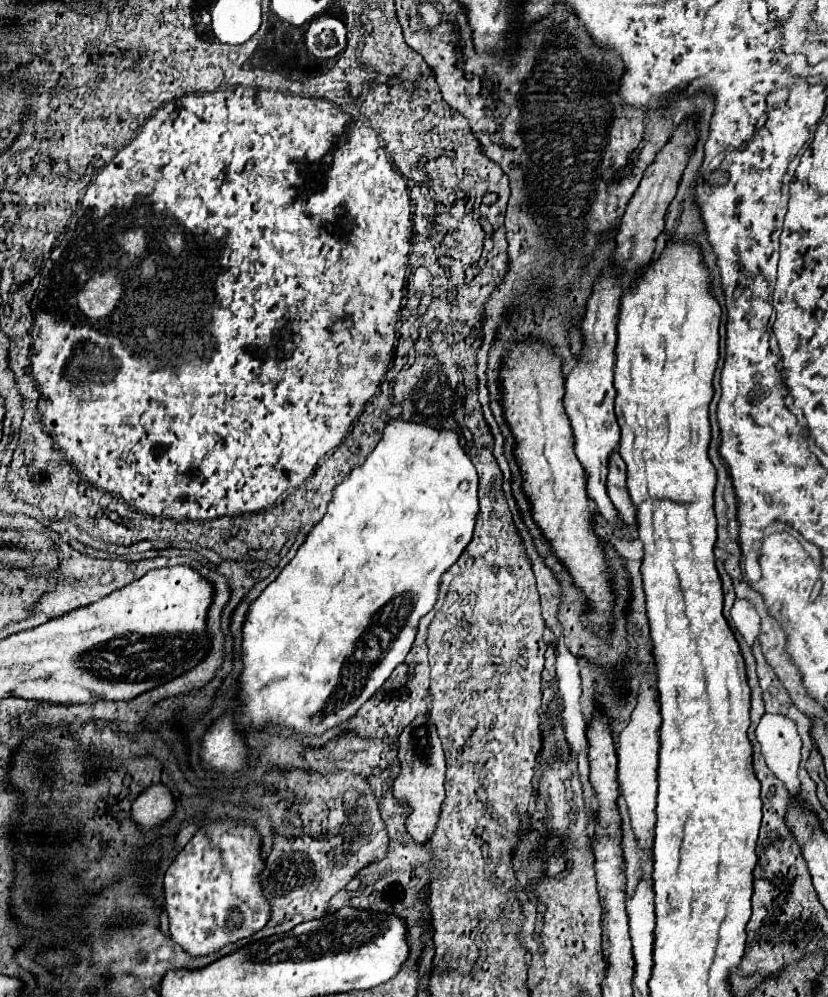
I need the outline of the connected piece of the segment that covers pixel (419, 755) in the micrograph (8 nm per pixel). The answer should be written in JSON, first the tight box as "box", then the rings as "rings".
{"box":[392,716,446,844],"rings":[[[418,716],[412,724],[408,724],[400,738],[398,760],[400,760],[400,774],[392,782],[392,794],[398,804],[408,808],[406,814],[406,830],[418,844],[430,842],[438,828],[440,808],[444,802],[444,774],[446,774],[446,760],[440,738],[436,734],[436,726],[428,716]]]}

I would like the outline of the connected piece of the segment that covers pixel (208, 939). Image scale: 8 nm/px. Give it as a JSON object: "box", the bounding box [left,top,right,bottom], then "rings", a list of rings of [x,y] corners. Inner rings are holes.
{"box":[164,822,270,956],"rings":[[[234,822],[206,828],[194,834],[164,876],[170,934],[192,956],[210,954],[228,942],[246,938],[270,918],[268,902],[258,886],[258,870],[262,870],[264,862],[260,858],[258,832]]]}

